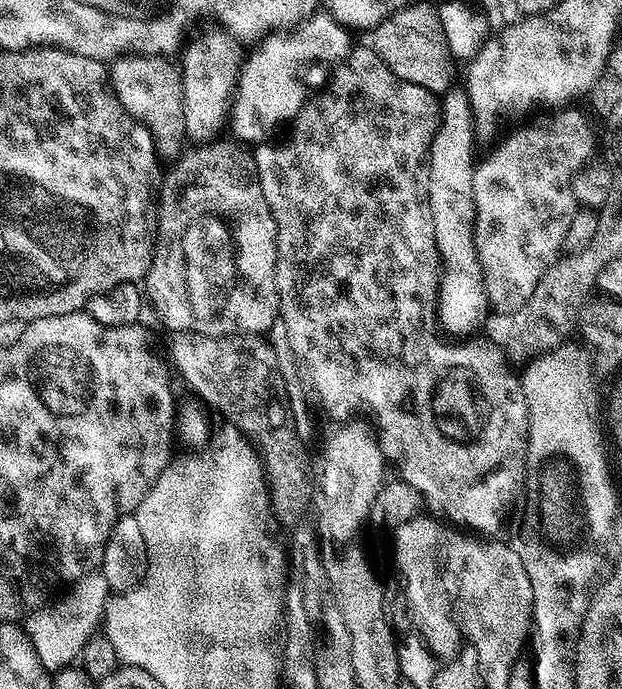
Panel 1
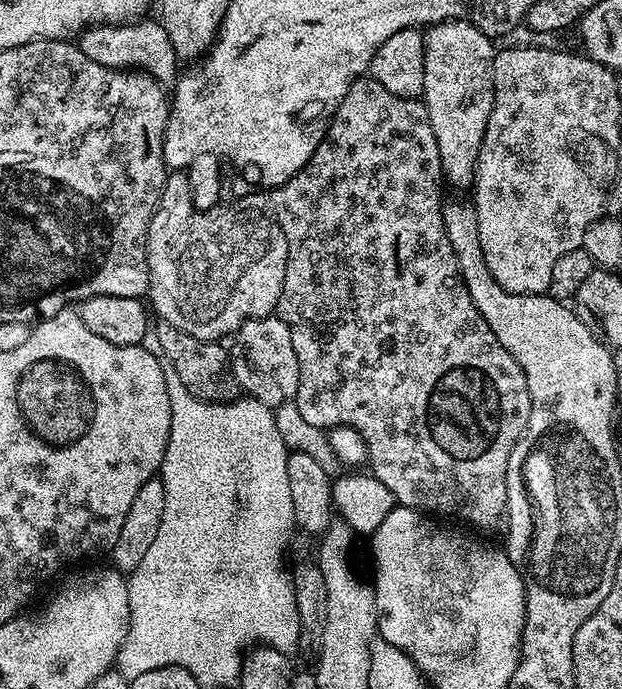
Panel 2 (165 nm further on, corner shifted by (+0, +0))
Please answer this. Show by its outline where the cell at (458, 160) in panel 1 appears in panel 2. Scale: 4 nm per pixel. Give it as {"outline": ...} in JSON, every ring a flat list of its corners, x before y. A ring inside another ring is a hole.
{"outline":[[444,20,424,32,424,90,422,99,438,144,443,179,456,188,471,189,476,159,494,106,493,41,464,20]]}

